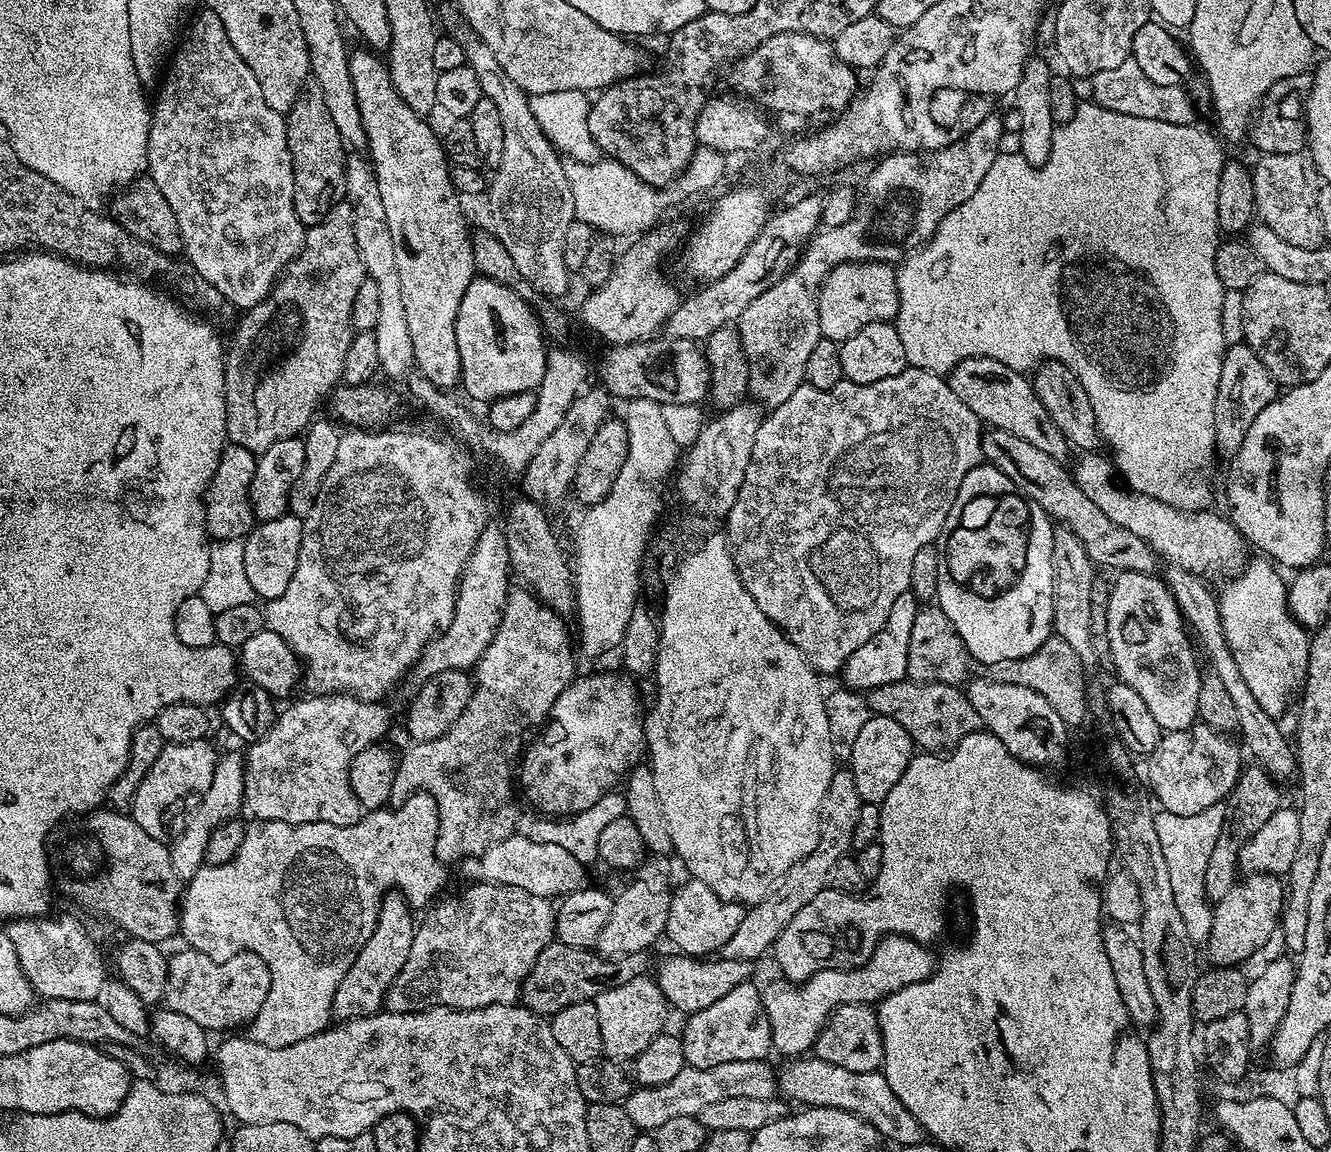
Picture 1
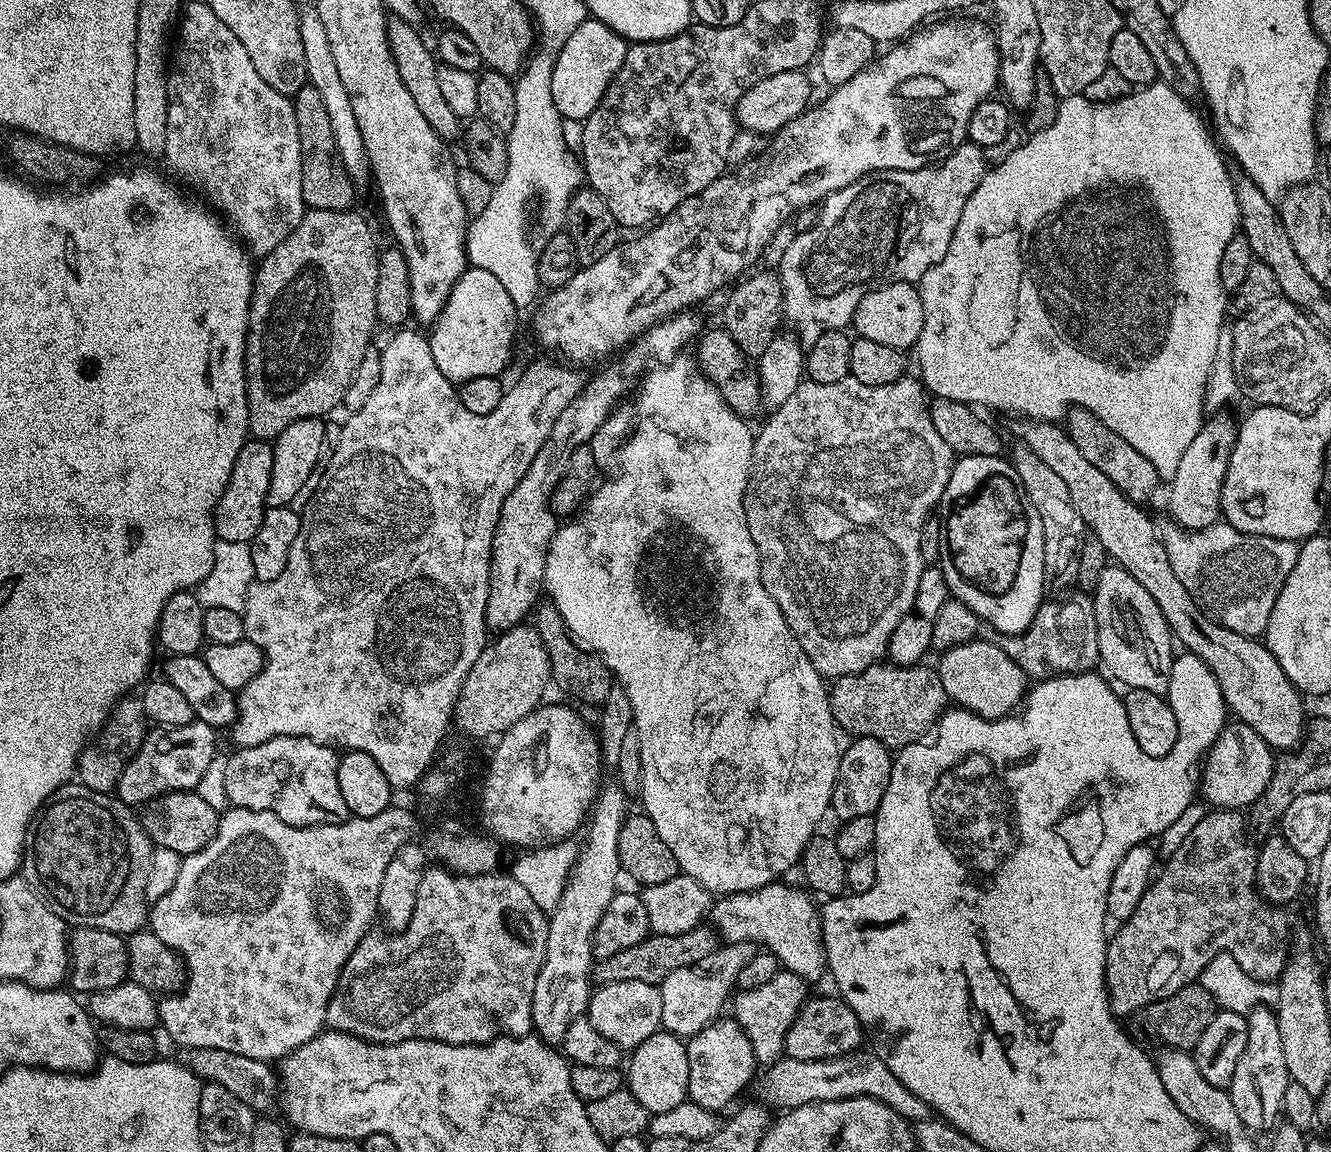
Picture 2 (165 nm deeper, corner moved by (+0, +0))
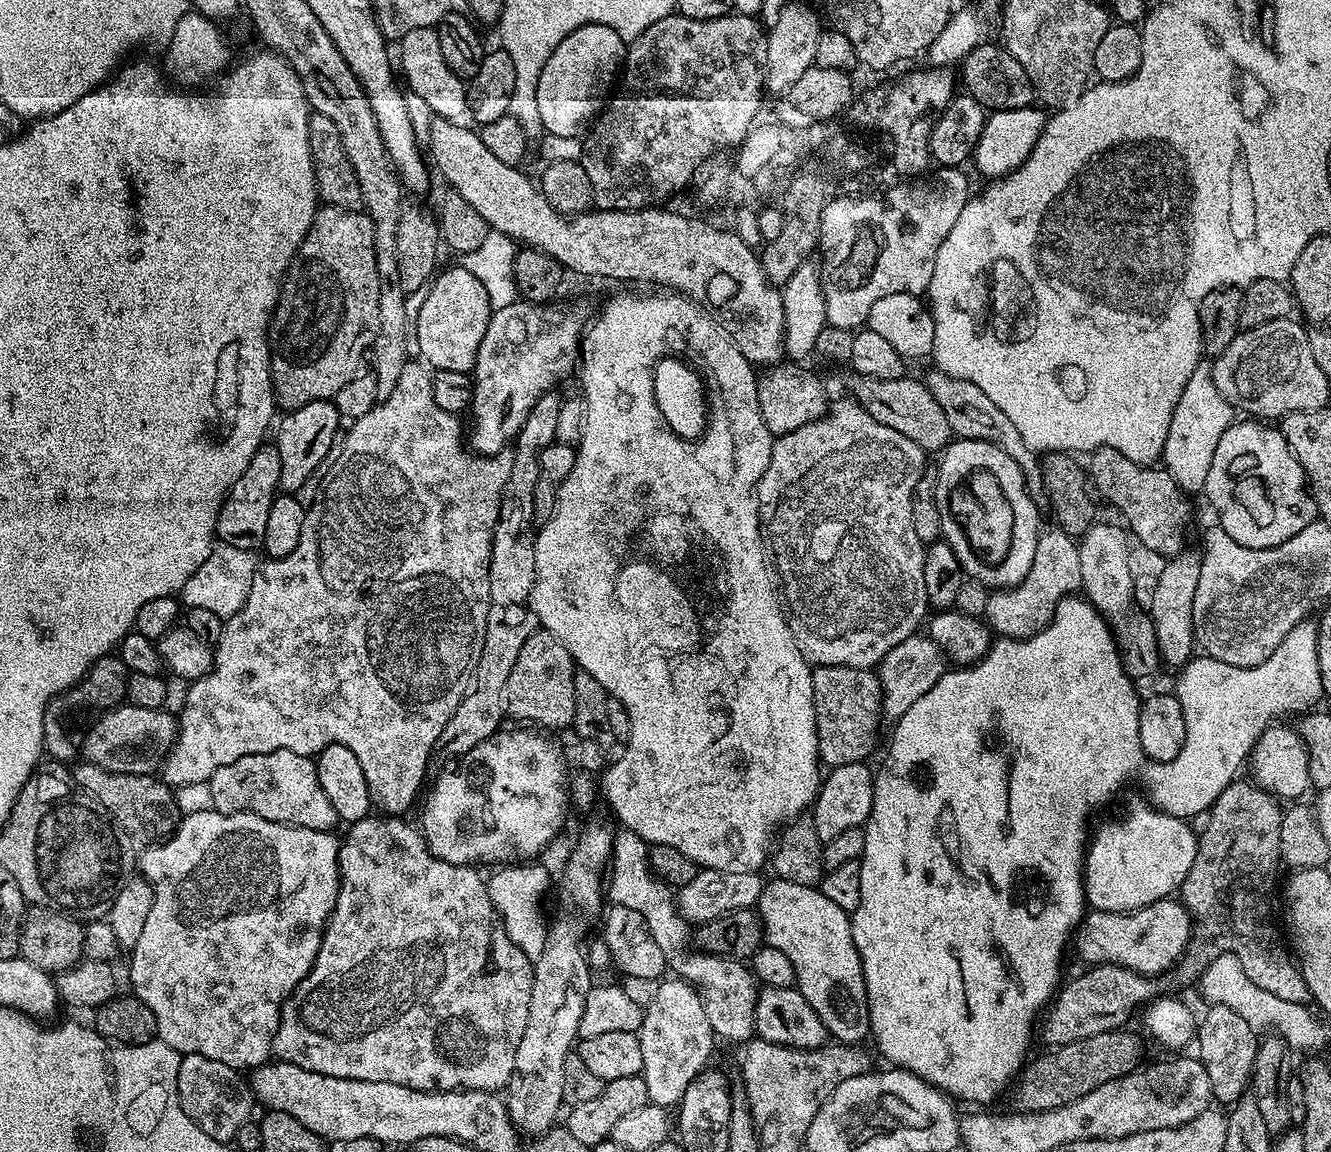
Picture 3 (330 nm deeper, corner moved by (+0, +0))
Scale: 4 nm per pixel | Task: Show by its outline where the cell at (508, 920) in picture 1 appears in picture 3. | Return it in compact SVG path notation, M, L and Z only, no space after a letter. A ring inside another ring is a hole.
M370 814L366 818L362 818L350 825L347 829L348 833L342 836L342 843L340 845L340 889L338 890L336 905L332 911L332 917L328 919L328 923L321 935L320 949L318 950L316 961L310 970L310 974L306 974L306 978L302 978L300 985L280 1005L280 1022L278 1030L272 1039L272 1056L277 1061L285 1064L302 1066L302 1070L314 1070L318 1074L330 1074L334 1078L350 1078L351 1080L365 1080L366 1082L394 1082L398 1086L406 1086L419 1092L454 1092L465 1088L473 1088L474 1090L482 1090L483 1092L494 1092L503 1089L516 1071L518 1042L522 1042L522 1034L526 1034L526 1026L530 1018L530 994L532 993L532 969L534 964L533 961L528 959L524 951L508 937L508 931L504 929L503 923L498 922L498 913L495 906L490 902L490 894L488 893L488 885L485 877L483 875L480 877L476 873L479 871L475 867L467 864L451 864L445 860L438 859L428 849L428 845L424 843L423 835L413 825L412 828L400 816Z

